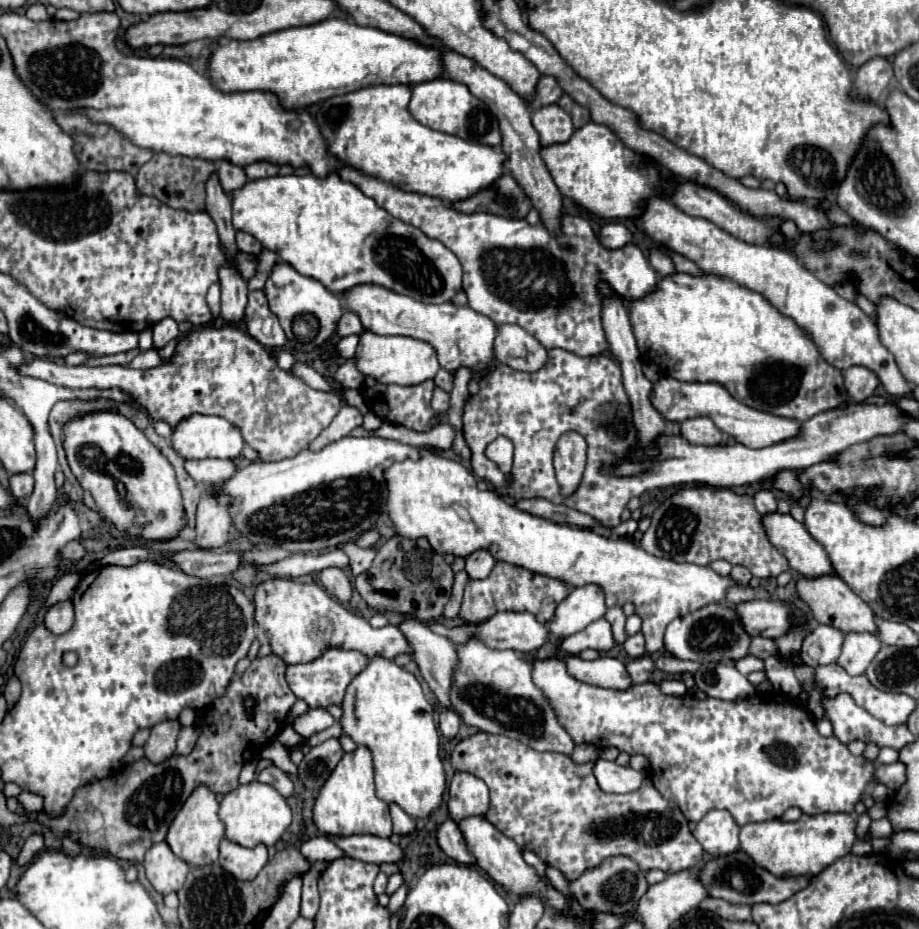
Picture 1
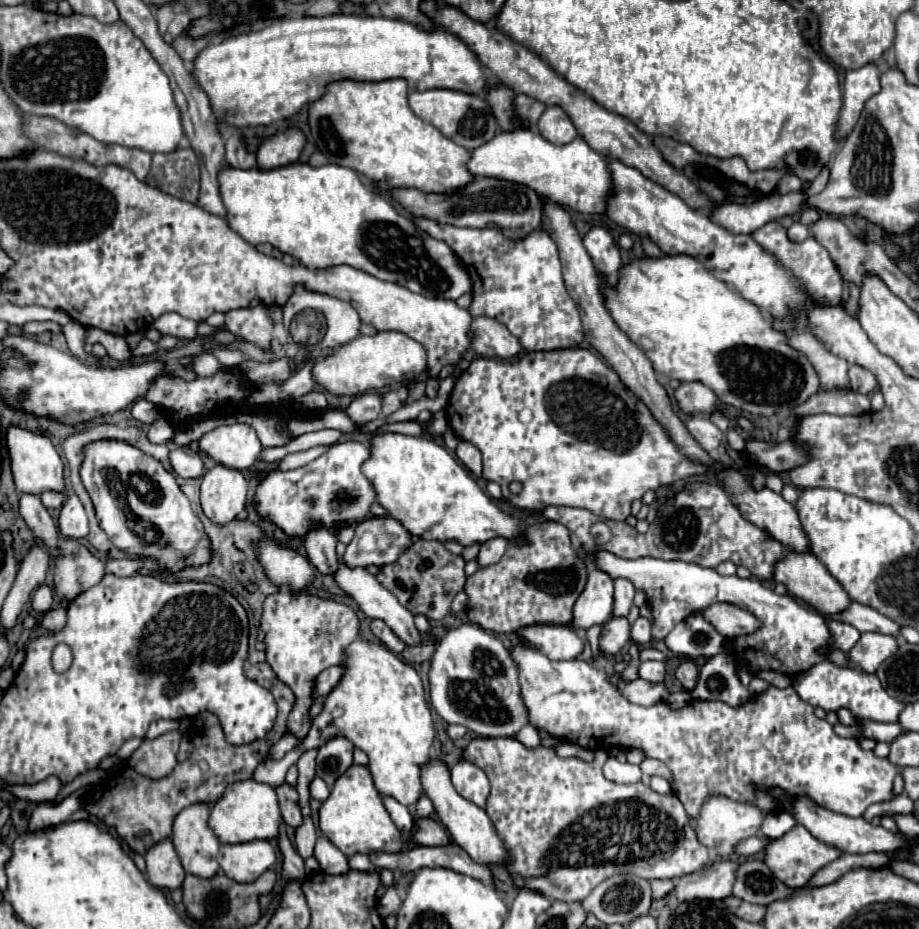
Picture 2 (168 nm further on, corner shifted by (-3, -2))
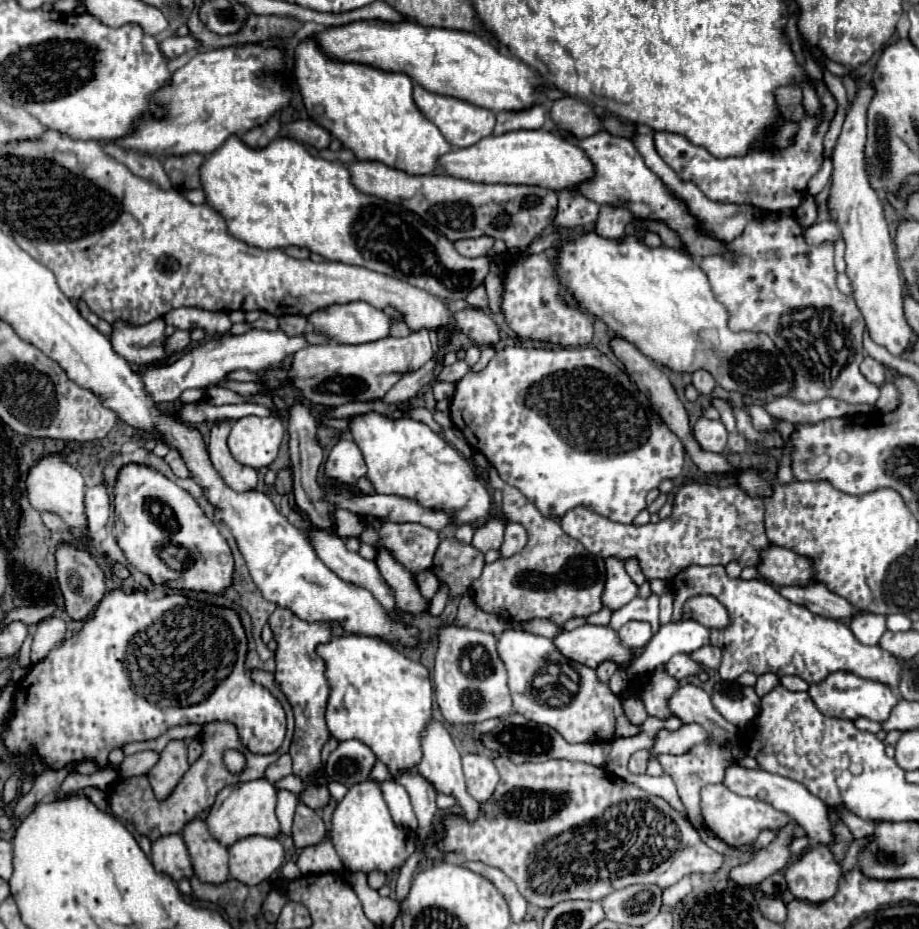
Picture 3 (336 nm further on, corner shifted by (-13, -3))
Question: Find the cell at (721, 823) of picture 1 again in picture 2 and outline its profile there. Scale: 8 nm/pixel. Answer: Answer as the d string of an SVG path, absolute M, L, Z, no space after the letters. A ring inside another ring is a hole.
M715 796L703 804L703 810L697 818L697 838L703 846L707 846L709 850L715 850L721 858L731 858L735 854L735 848L739 842L759 834L763 818L765 816L757 806Z

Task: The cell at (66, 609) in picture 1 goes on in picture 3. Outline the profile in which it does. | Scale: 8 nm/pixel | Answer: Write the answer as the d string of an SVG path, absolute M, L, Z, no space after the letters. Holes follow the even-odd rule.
M49 617L39 621L33 647L31 647L31 665L43 661L53 647L57 647L65 637L65 621L57 617Z

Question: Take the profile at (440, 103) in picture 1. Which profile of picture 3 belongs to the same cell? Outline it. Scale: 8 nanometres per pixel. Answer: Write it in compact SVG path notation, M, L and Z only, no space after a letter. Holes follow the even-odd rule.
M421 85L413 87L413 99L415 105L419 107L419 111L439 127L439 131L443 133L443 137L447 139L447 143L451 147L471 147L475 145L479 139L489 137L493 133L493 125L495 125L495 113L477 105L471 105L467 101L455 99L455 97L445 97L445 95L437 95L431 91L425 91Z

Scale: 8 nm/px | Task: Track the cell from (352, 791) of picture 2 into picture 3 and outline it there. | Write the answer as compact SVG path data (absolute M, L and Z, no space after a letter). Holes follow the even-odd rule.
M375 781L357 783L349 789L349 793L343 797L343 801L335 807L333 821L331 821L331 843L343 861L343 867L351 873L391 873L393 869L399 869L407 853L407 833L397 827L391 819L391 813L387 809L387 803L381 795L381 789Z

